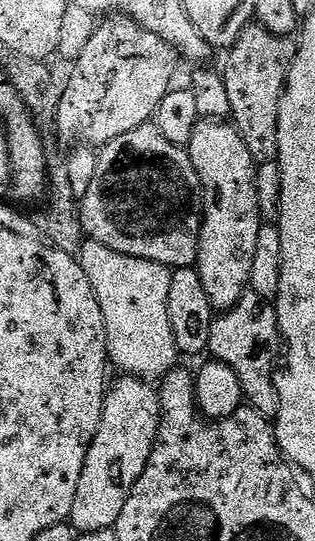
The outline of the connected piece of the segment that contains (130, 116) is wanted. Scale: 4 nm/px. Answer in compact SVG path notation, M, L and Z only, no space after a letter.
M129 17L117 19L103 25L101 22L95 28L88 47L72 63L70 78L65 78L56 133L70 147L79 143L101 147L120 135L128 135L128 131L136 131L153 118L164 95L175 84L174 72L180 58L174 48Z

